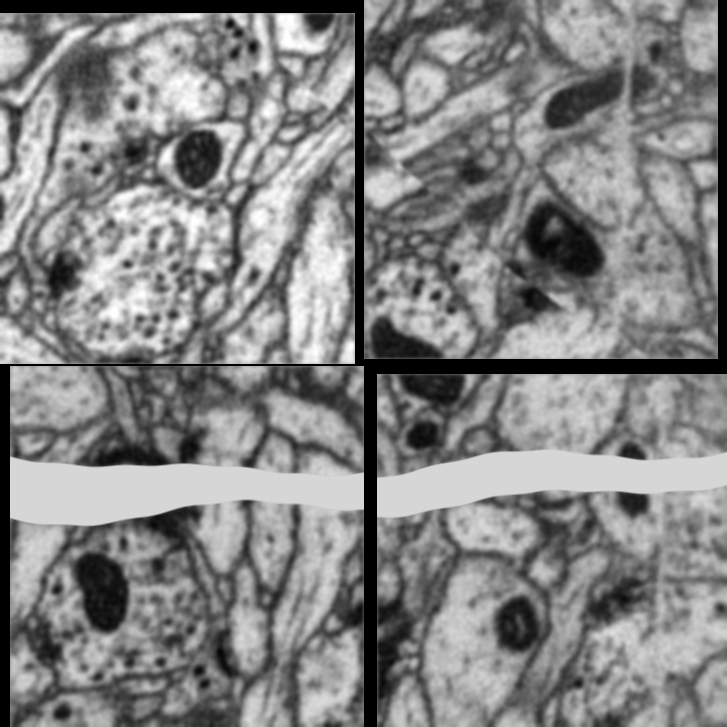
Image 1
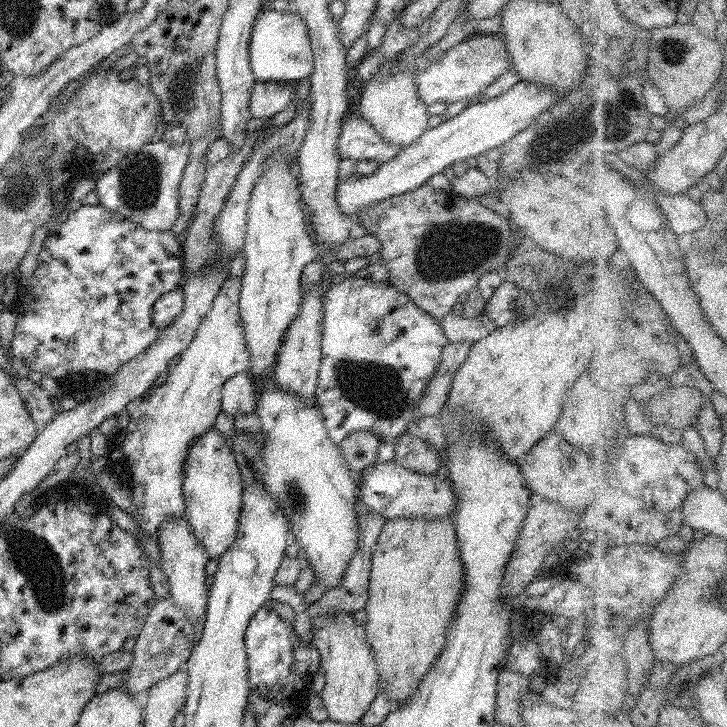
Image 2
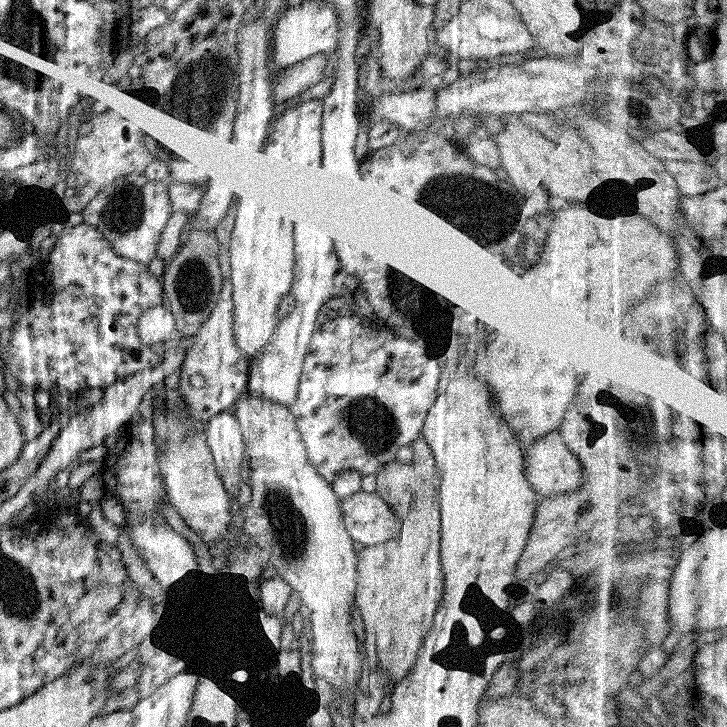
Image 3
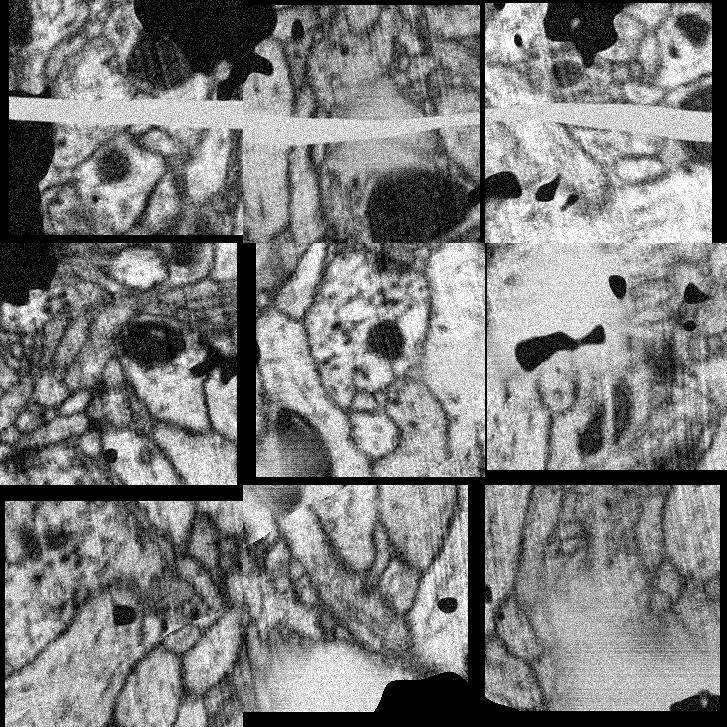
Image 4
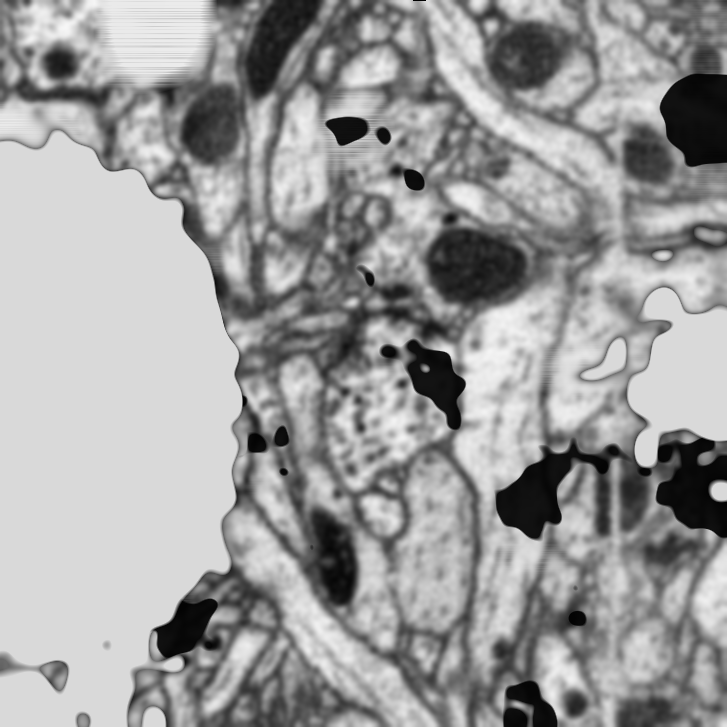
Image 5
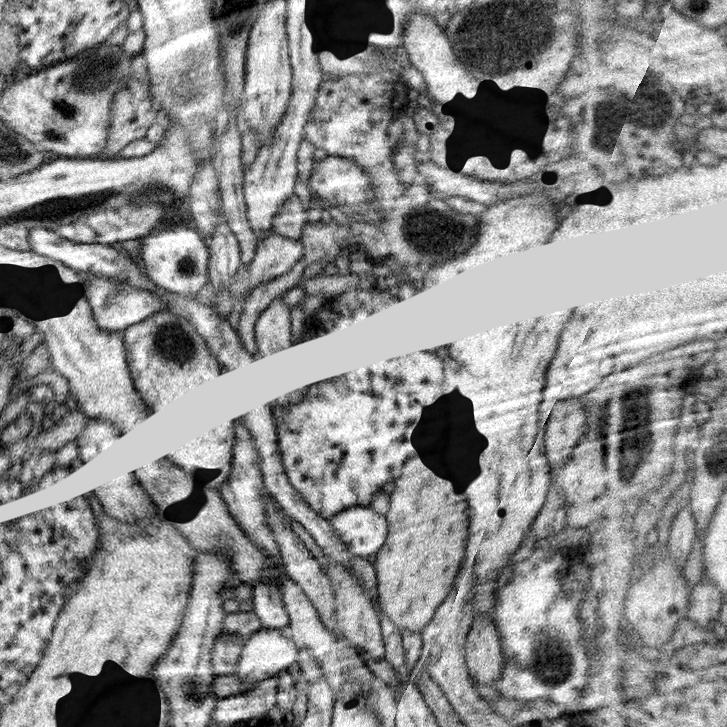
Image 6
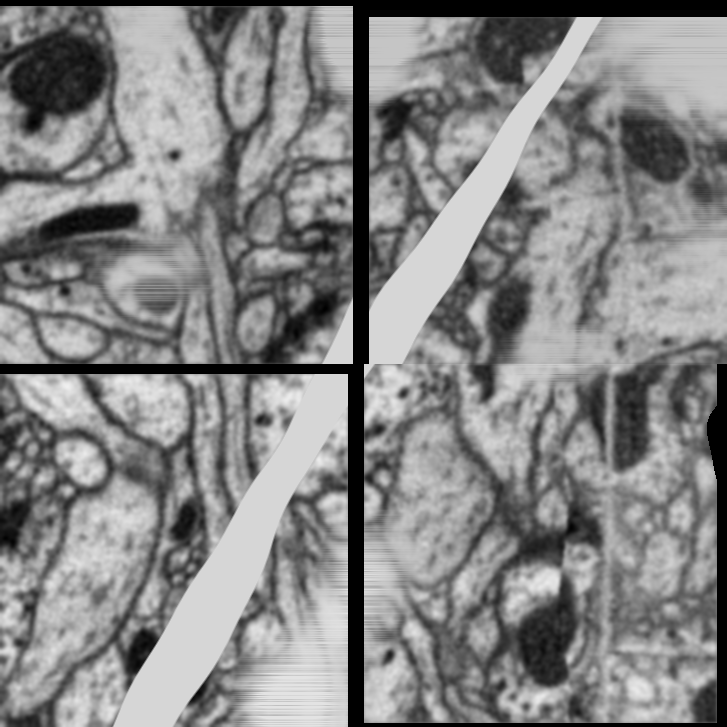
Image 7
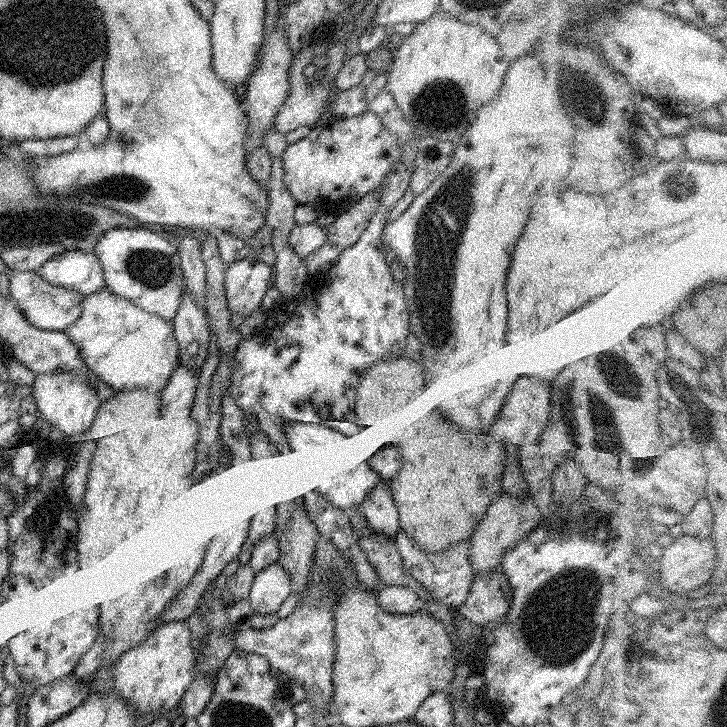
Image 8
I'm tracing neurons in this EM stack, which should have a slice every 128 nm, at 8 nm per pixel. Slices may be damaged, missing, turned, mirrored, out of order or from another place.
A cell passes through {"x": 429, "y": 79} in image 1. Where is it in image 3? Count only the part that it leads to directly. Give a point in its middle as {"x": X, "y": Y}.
{"x": 403, "y": 47}

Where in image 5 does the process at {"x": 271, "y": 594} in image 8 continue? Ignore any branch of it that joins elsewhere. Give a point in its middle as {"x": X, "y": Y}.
{"x": 248, "y": 644}

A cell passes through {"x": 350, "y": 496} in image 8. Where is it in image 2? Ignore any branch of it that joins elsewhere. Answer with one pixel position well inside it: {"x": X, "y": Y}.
{"x": 387, "y": 489}

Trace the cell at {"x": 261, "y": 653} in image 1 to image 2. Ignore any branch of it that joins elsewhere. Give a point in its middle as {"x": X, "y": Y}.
{"x": 183, "y": 558}

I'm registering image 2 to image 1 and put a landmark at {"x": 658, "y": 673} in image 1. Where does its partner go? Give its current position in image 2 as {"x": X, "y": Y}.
{"x": 599, "y": 636}

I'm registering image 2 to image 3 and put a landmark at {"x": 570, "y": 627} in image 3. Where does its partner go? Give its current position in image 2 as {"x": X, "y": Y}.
{"x": 573, "y": 625}

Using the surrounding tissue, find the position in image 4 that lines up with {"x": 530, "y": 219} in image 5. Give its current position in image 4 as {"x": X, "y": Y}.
{"x": 464, "y": 151}

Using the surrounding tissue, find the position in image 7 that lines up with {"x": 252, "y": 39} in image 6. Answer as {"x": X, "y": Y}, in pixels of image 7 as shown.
{"x": 231, "y": 68}

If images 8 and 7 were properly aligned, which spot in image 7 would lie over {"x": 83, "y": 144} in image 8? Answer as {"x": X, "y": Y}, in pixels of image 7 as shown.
{"x": 96, "y": 173}

